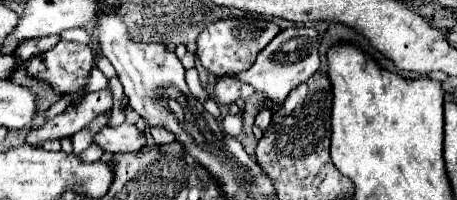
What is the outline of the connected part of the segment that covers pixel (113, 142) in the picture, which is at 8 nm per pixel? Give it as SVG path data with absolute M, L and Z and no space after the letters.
M120 124L116 128L104 126L96 134L96 144L100 144L106 152L138 152L146 146L146 134L140 132L134 124Z

